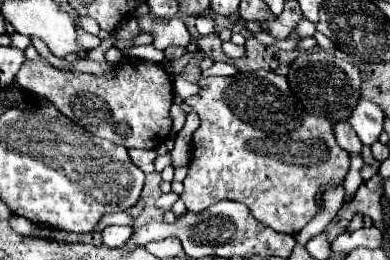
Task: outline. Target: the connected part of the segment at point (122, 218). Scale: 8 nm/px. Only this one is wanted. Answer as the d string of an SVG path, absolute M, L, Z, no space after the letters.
M115 212L115 214L105 214L103 218L101 218L101 224L95 228L95 230L103 230L103 228L107 228L107 226L111 226L111 224L121 224L121 226L133 226L133 216L129 216L127 212Z

